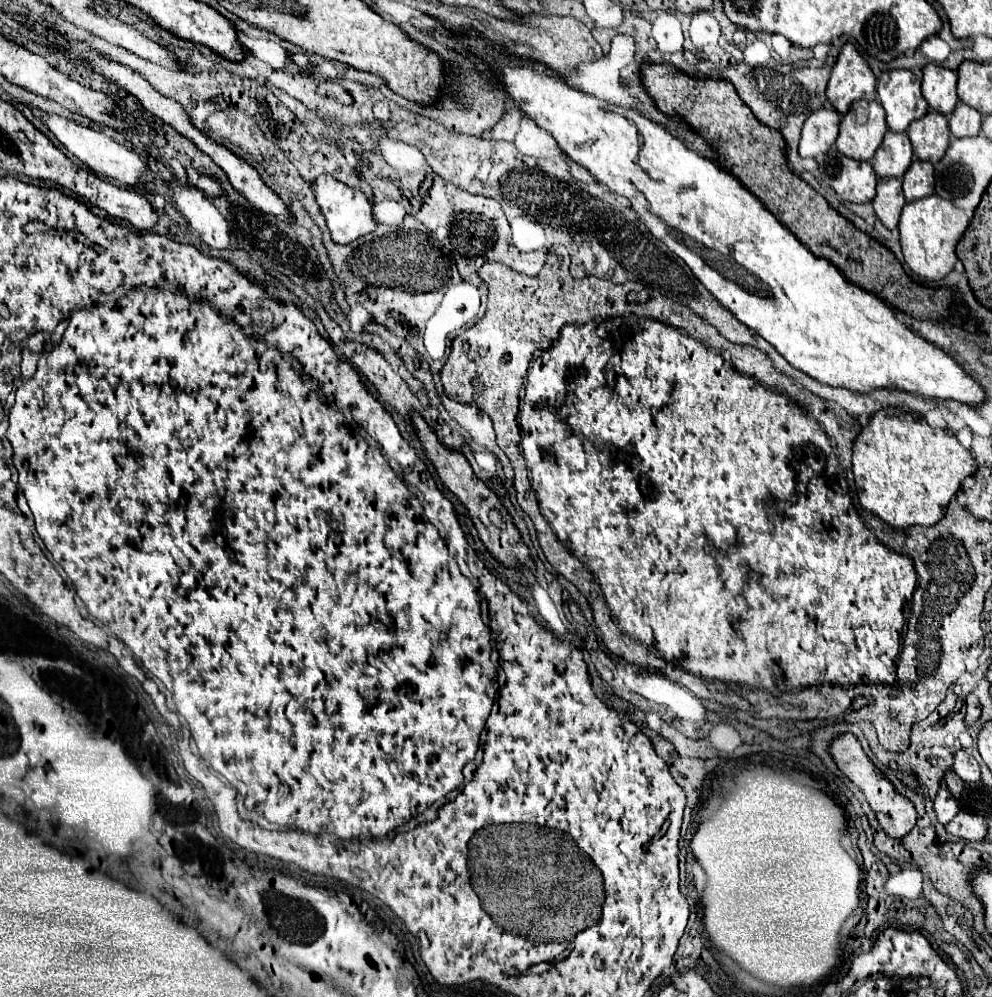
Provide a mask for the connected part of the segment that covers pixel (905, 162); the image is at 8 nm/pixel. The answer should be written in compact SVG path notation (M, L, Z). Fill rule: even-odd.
M887 132L883 144L873 156L875 174L881 178L903 178L913 160L913 148L907 134Z

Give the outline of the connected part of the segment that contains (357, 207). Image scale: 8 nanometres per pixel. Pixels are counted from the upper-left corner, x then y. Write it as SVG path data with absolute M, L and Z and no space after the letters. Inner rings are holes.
M319 176L313 184L313 194L315 194L315 202L331 230L331 238L337 244L349 244L353 240L357 240L359 236L365 236L369 232L375 230L375 220L371 214L371 204L369 200L363 196L363 192L353 190L349 186L345 186L343 182L337 182L331 176Z

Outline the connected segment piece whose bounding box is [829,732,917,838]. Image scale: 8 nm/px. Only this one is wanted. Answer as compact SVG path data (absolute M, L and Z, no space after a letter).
M851 732L835 736L835 740L833 740L831 748L829 748L829 754L833 756L837 768L865 794L865 798L867 798L871 810L875 812L877 822L881 824L883 832L887 832L887 834L893 836L893 838L903 838L903 836L915 826L915 822L917 822L917 812L915 812L913 804L911 804L907 798L899 796L899 794L893 790L891 782L869 762L867 754L861 750L859 740L857 740Z

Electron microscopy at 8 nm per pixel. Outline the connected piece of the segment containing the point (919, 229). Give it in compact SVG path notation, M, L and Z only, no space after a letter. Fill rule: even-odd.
M927 196L915 202L907 202L899 220L899 234L903 256L911 272L929 282L945 278L957 262L955 246L965 234L967 226L969 216L961 208L953 206L949 200L943 200L939 196Z

